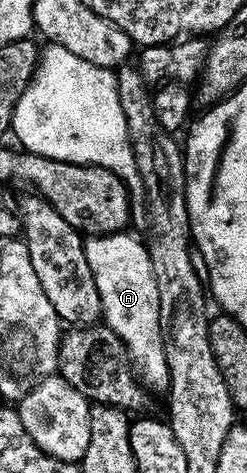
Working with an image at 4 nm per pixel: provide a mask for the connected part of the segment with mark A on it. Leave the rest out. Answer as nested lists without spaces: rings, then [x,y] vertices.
[[[128,233],[92,234],[84,240],[84,254],[99,291],[104,324],[119,335],[138,378],[150,390],[165,391],[169,388],[169,368],[159,315],[158,283],[148,246]]]

